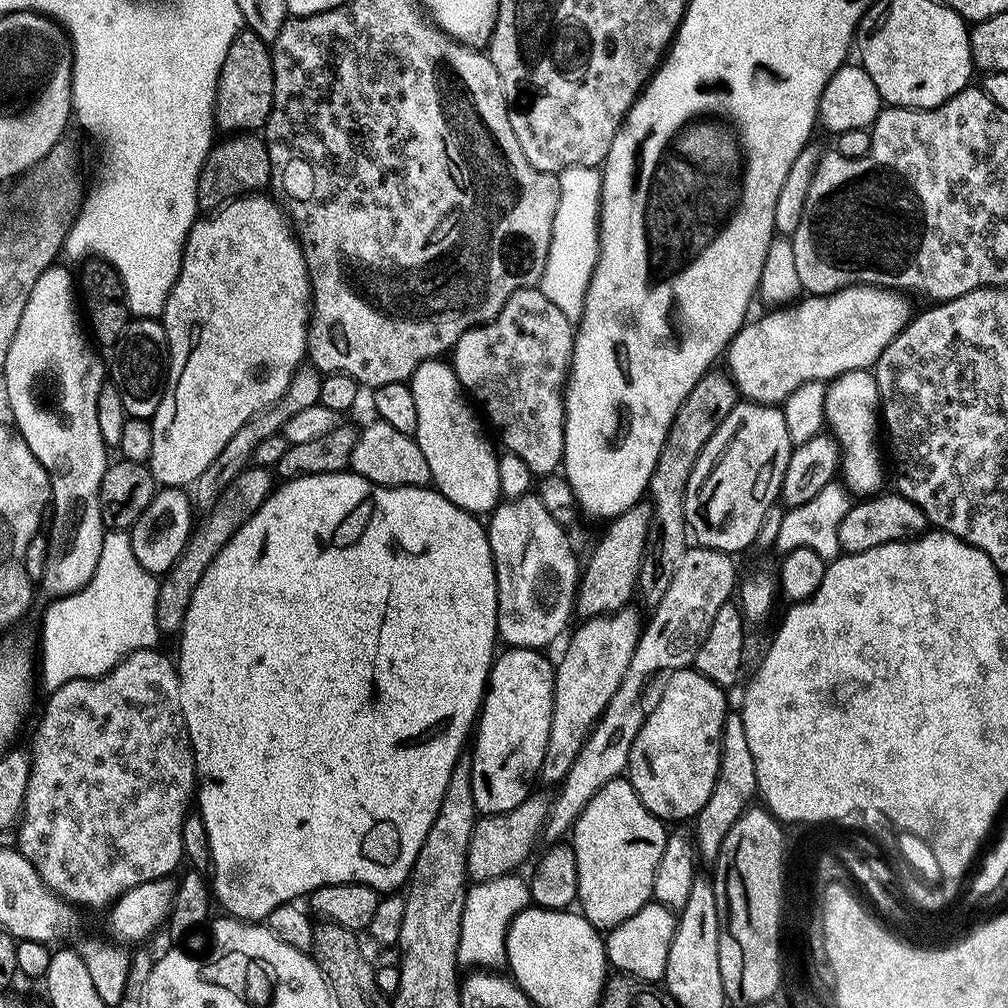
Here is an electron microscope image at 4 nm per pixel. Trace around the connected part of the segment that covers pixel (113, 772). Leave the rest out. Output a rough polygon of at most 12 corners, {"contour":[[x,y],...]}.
{"contour":[[156,648],[47,693],[19,852],[107,909],[198,792]]}

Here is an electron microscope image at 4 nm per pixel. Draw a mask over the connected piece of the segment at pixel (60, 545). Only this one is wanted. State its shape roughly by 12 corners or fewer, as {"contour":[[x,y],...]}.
{"contour":[[38,276],[2,371],[51,484],[49,601],[84,588],[106,531],[106,364],[74,276]]}

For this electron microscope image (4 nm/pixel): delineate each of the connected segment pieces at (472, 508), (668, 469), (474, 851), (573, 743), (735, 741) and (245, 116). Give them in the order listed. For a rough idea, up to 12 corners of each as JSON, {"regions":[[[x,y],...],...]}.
{"regions":[[[424,360],[408,385],[433,487],[475,516],[502,498],[499,457],[456,372]],[[727,371],[686,394],[647,495],[652,521],[636,579],[662,602],[690,547],[684,491],[738,402]],[[530,794],[512,812],[481,815],[468,876],[517,871],[541,839],[549,801]],[[635,607],[594,616],[555,665],[538,776],[570,774],[640,641]],[[739,711],[722,726],[718,778],[694,817],[708,862],[757,796]],[[242,30],[216,87],[216,127],[252,134],[268,123],[272,53]]]}

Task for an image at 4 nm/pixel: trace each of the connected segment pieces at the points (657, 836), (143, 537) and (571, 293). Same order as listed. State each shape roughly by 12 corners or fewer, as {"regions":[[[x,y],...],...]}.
{"regions":[[[627,778],[571,830],[578,908],[597,930],[652,900],[665,821]],[[161,487],[132,523],[134,558],[160,578],[192,535],[193,501]],[[558,173],[540,292],[573,322],[600,256],[600,177]]]}

